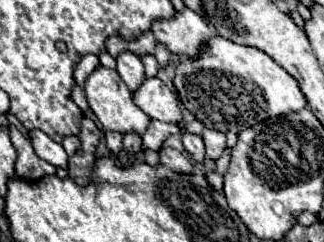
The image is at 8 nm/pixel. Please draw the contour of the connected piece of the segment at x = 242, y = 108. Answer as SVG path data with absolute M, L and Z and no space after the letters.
M218 35L210 37L208 43L200 47L198 57L188 57L176 65L174 87L180 101L196 119L220 133L240 133L268 117L306 107L298 83L272 57Z

